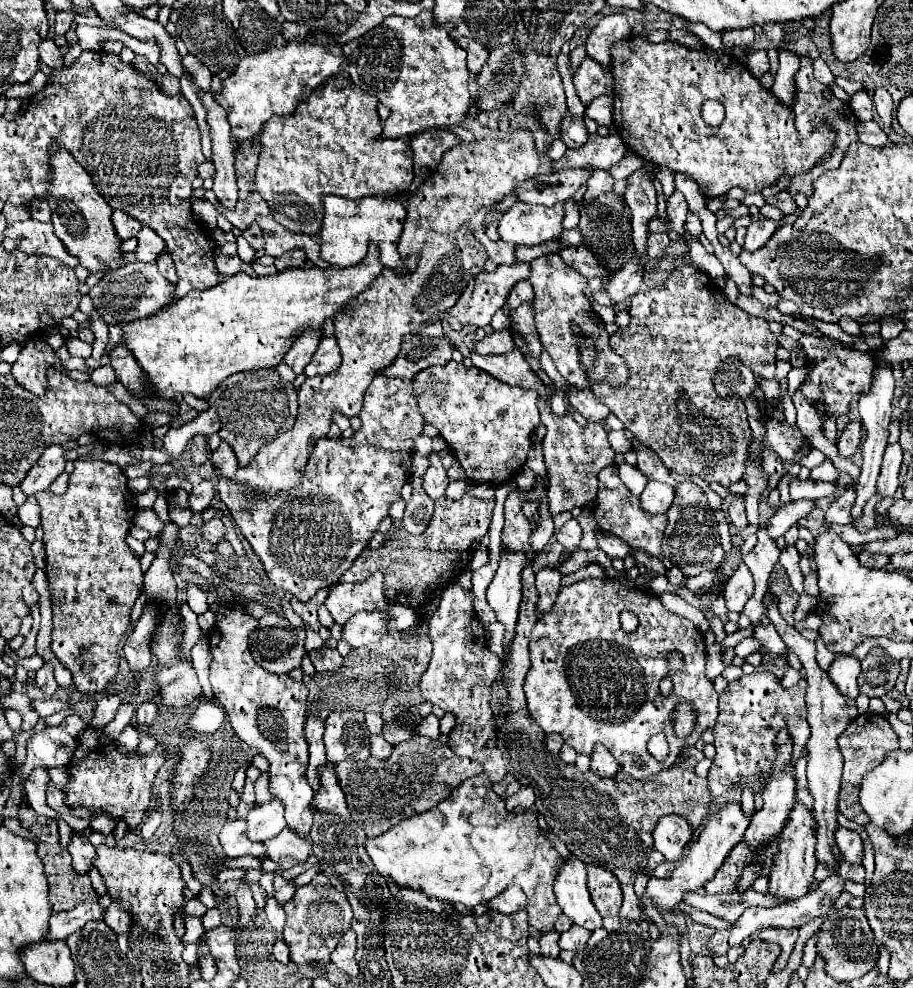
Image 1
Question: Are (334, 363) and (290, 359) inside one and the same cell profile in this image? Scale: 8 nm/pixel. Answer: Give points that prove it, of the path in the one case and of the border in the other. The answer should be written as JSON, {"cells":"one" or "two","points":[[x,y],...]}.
{"cells":"two","points":[[303,373],[304,367],[312,360],[312,355],[317,351],[320,341],[325,335]]}

